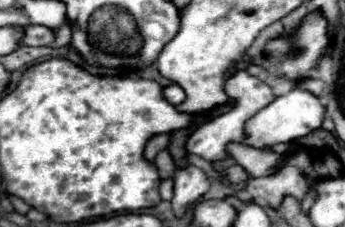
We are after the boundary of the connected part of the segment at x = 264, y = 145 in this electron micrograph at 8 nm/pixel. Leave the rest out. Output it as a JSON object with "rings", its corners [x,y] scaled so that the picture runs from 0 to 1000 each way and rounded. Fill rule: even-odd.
{"rings":[[[846,392],[841,410],[800,427],[783,463],[754,480],[736,515],[713,533],[701,639],[736,648],[736,656],[777,656],[806,630],[846,630],[916,577],[933,551],[933,515],[939,515],[939,471],[922,445],[922,427],[875,392]]]}

